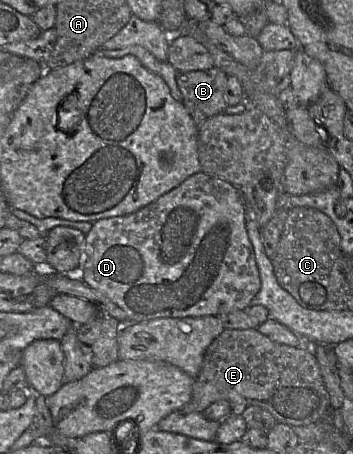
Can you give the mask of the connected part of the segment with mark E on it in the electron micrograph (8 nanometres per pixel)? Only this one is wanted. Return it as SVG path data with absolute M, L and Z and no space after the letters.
M225 329L207 348L203 365L195 379L190 401L181 409L185 414L203 413L208 406L219 400L232 404L258 406L273 415L277 423L291 427L309 426L329 417L330 396L322 379L315 355L302 347L279 344L257 329Z

